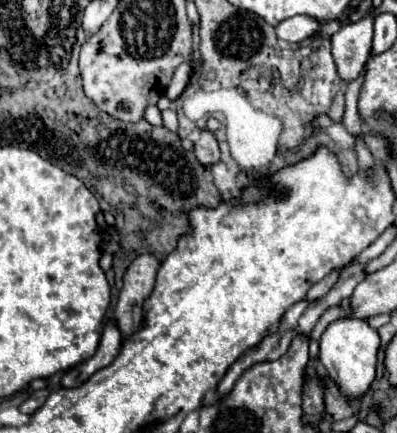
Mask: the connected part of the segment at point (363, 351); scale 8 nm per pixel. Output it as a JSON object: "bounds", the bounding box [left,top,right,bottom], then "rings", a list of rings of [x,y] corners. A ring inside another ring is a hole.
{"bounds":[320,316,380,398],"rings":[[[342,316],[334,320],[320,338],[320,362],[328,370],[330,380],[334,380],[340,390],[352,398],[352,396],[364,396],[370,388],[374,376],[376,376],[376,356],[380,348],[380,336],[374,328],[368,326],[362,318],[350,318]]]}

